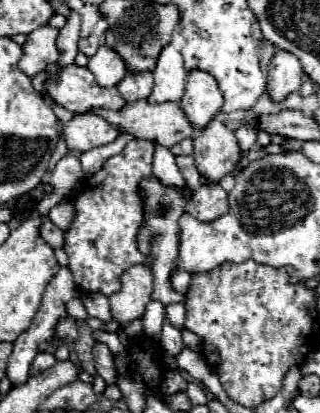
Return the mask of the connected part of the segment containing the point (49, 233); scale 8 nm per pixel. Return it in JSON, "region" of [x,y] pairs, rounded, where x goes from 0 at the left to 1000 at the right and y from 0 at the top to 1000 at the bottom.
{"region":[[[134,525],[128,530],[128,550],[122,550],[122,569],[141,579],[147,593],[159,593],[166,603],[178,598],[197,598],[203,588],[203,564],[178,550],[166,550],[166,540],[153,535],[153,525]]]}

